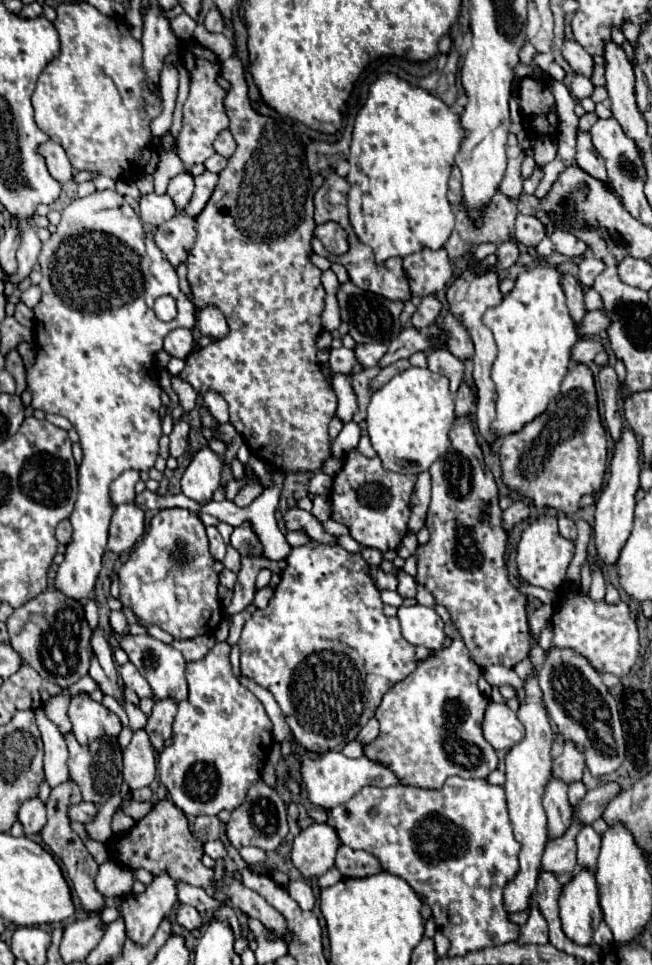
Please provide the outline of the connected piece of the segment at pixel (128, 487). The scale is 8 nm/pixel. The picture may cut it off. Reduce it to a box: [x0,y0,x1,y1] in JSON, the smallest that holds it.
[110,470,140,506]

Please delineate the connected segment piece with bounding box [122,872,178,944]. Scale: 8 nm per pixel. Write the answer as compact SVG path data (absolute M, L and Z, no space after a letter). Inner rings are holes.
M168 872L156 876L144 894L128 894L122 904L126 934L134 942L146 944L158 930L162 918L170 914L176 900L178 880Z

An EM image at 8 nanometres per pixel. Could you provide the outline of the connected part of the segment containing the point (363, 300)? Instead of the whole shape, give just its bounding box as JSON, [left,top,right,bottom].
[336,280,404,344]

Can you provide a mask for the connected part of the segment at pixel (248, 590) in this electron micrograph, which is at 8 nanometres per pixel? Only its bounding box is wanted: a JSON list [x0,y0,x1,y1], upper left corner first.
[226,556,268,614]

